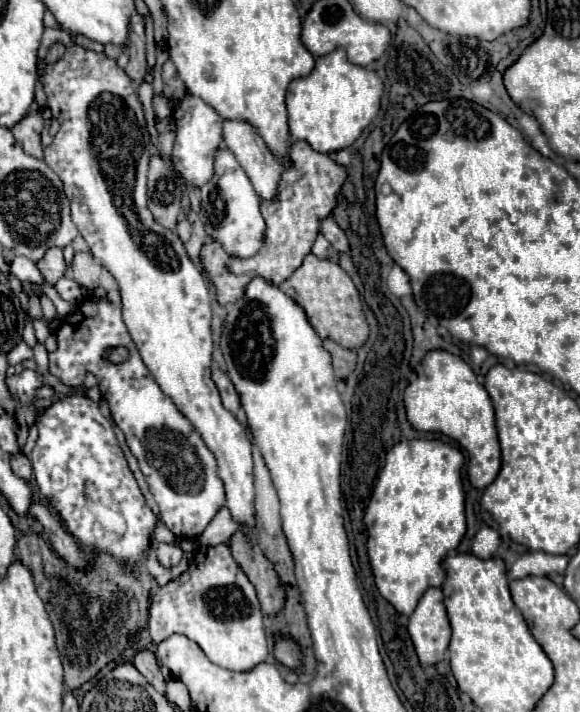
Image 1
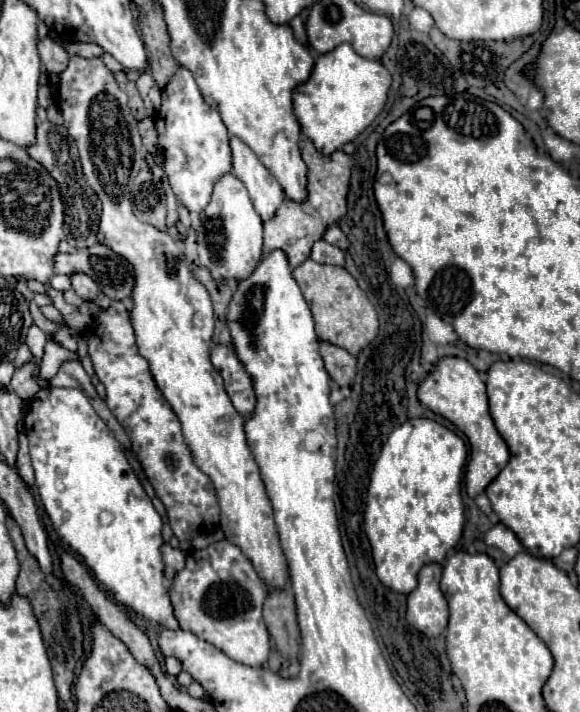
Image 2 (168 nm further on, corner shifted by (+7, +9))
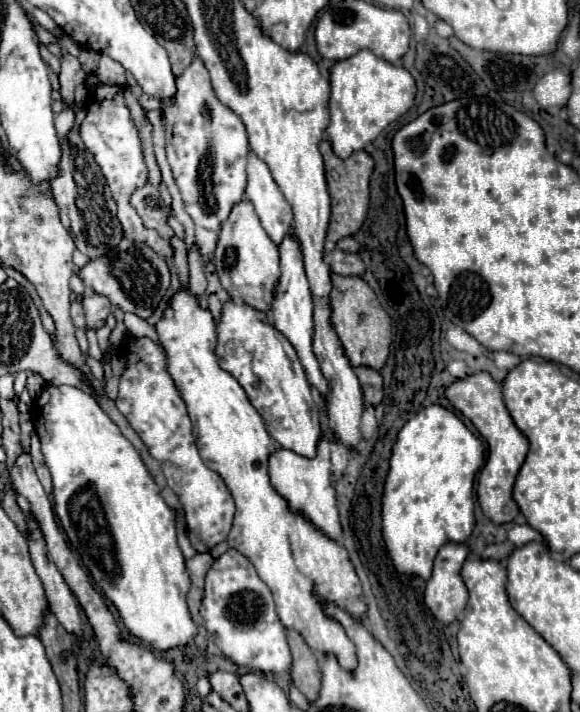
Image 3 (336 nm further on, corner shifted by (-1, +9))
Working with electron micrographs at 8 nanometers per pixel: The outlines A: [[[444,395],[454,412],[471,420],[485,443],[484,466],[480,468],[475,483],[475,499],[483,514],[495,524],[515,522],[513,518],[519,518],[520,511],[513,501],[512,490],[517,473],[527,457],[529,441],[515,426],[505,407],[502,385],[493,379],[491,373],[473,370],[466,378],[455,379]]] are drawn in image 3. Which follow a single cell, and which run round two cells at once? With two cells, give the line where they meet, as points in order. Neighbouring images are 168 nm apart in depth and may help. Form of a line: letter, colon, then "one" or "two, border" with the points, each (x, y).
A: one

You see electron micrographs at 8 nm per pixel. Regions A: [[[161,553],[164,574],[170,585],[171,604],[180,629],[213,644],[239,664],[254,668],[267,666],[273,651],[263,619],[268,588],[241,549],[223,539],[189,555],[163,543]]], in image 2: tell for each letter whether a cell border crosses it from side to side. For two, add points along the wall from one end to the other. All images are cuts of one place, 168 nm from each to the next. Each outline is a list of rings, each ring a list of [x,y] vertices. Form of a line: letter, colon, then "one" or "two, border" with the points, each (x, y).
A: two, border (186, 555), (183, 568), (170, 584)

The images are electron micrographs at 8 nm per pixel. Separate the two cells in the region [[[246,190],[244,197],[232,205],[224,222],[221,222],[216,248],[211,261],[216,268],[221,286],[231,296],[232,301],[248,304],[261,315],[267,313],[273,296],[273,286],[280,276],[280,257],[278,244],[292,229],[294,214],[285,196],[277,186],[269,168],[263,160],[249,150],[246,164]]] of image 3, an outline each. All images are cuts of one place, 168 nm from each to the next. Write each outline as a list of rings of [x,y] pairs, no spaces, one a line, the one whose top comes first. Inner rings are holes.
[[[249,150],[244,197],[253,203],[261,226],[275,244],[292,229],[294,214],[263,160]]]
[[[243,197],[232,205],[224,222],[221,222],[216,248],[211,261],[216,268],[221,286],[232,301],[248,304],[261,315],[267,313],[273,296],[273,286],[280,276],[278,244],[261,226],[253,203]]]

